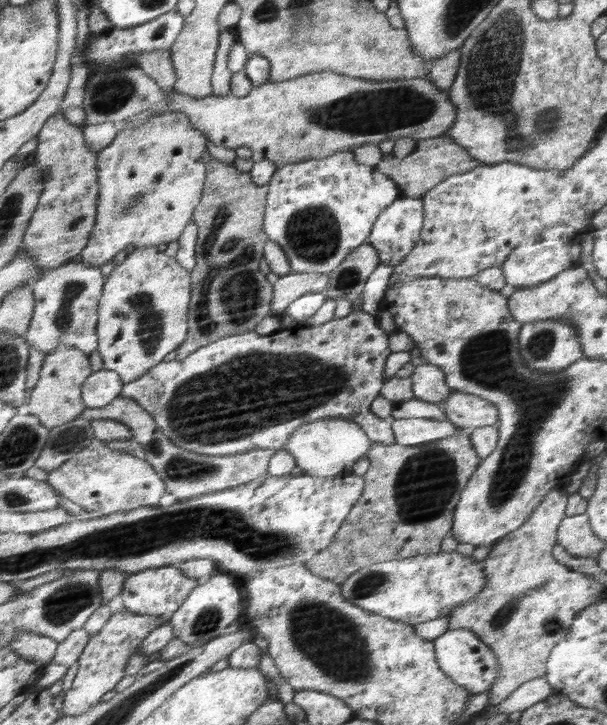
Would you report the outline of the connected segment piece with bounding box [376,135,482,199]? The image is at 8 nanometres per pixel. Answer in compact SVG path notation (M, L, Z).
M441 135L421 138L413 152L402 159L396 157L388 161L386 156L383 156L376 167L384 168L384 172L388 172L388 176L396 176L396 180L400 180L398 184L400 184L400 189L403 190L405 196L421 199L429 191L432 191L436 184L450 178L450 175L468 172L480 165L482 165L482 161L470 157L466 147L456 143L452 137Z

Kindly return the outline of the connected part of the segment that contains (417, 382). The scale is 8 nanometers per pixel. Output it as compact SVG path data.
M432 363L415 367L410 378L414 382L414 396L426 402L442 404L453 392L447 384L446 373Z

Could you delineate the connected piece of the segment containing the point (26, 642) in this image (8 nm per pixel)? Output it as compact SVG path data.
M22 632L18 634L18 638L12 642L12 648L23 656L40 664L43 668L54 662L56 658L56 652L60 648L60 641L50 638L50 636L44 636L44 634L38 634L38 632Z

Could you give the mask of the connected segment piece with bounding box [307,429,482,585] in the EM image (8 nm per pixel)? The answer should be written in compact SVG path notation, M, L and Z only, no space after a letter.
M460 429L443 439L411 447L396 443L383 445L372 441L366 454L370 465L364 474L364 480L368 480L368 492L364 492L364 500L356 504L356 512L348 516L348 524L340 528L340 536L336 536L336 540L326 551L319 553L317 559L310 559L307 568L316 576L336 581L340 585L348 576L371 564L438 553L443 539L451 533L455 507L459 504L468 479L471 479L482 462L470 440L471 434L471 429Z

